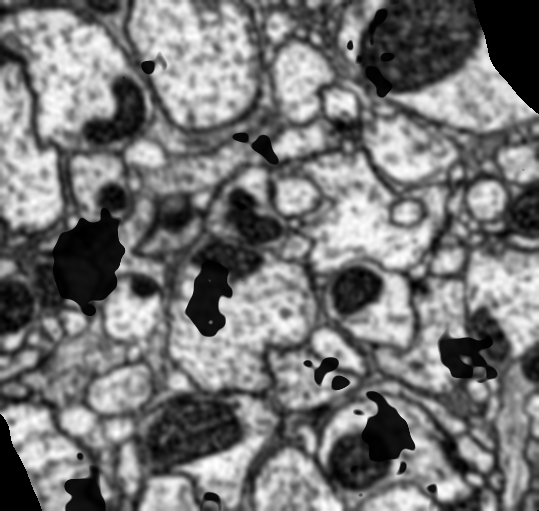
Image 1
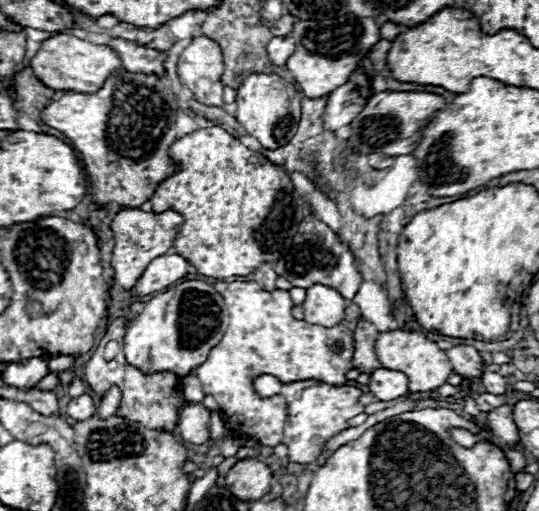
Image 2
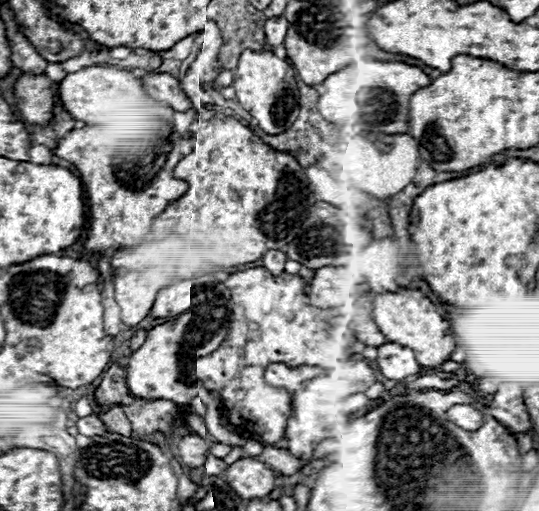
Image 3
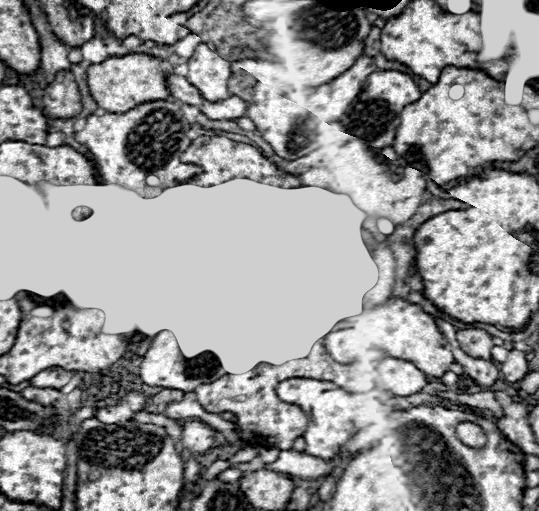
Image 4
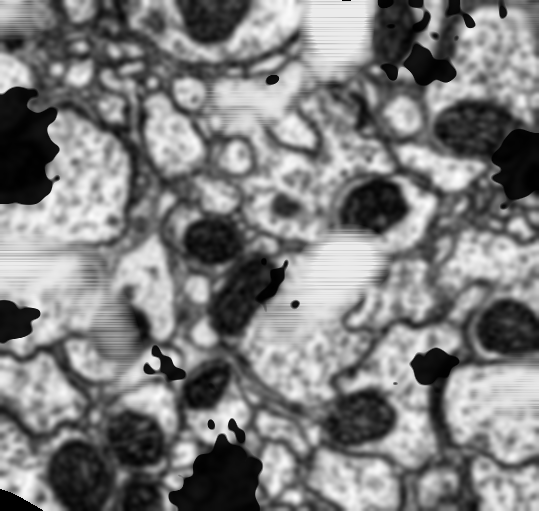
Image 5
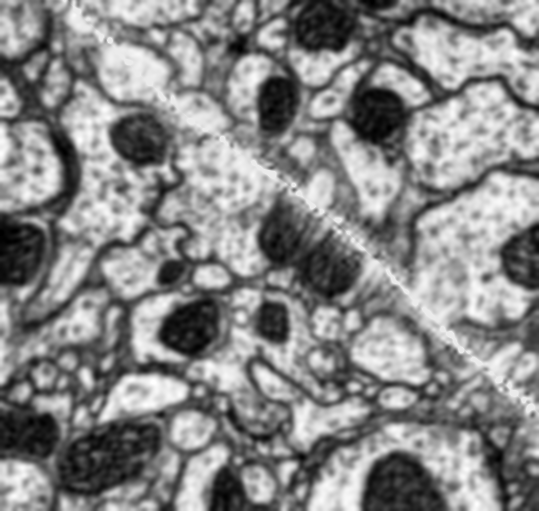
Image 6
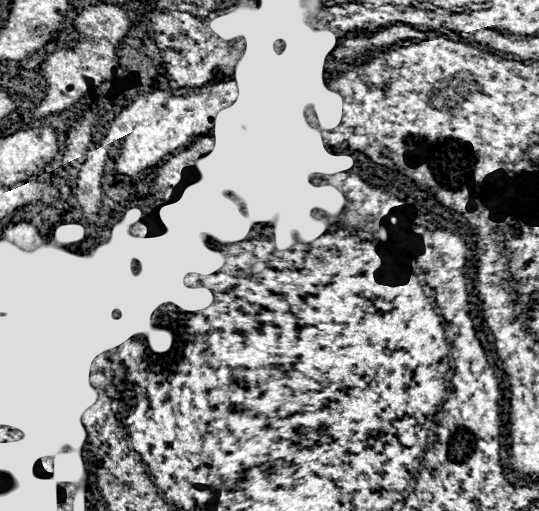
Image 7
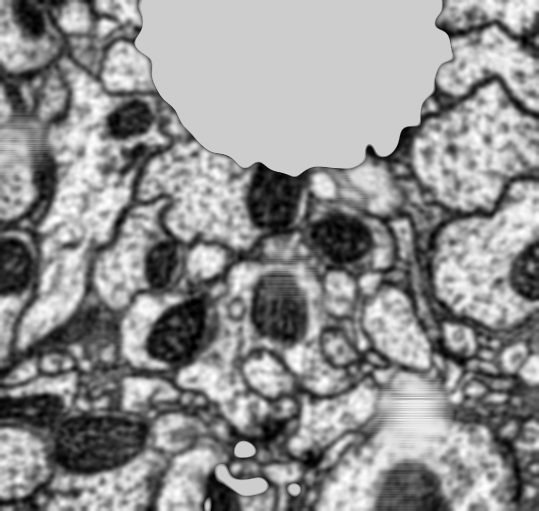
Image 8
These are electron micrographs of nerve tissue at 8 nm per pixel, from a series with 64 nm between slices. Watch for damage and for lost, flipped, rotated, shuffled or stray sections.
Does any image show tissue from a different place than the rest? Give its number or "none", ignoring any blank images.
7

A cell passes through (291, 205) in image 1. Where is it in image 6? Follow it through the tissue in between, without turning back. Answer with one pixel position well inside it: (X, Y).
(325, 324)

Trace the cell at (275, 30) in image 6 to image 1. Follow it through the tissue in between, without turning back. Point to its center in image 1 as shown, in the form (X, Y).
(73, 322)

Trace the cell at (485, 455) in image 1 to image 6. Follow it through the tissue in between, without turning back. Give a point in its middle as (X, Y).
(44, 376)

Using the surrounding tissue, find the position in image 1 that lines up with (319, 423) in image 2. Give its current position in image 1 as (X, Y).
(414, 149)

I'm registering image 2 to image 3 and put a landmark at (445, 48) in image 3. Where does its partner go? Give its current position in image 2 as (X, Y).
(468, 72)

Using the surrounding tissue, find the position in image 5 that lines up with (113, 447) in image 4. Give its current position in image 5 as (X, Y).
(487, 134)

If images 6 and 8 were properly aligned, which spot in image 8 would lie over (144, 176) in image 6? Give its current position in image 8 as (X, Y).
(131, 152)

